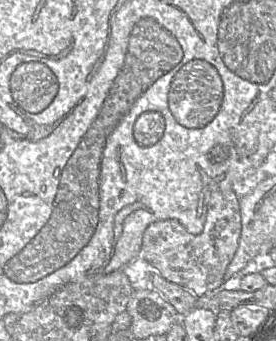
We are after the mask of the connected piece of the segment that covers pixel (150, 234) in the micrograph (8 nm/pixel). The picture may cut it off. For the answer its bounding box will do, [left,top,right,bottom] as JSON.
[140,189,242,298]

